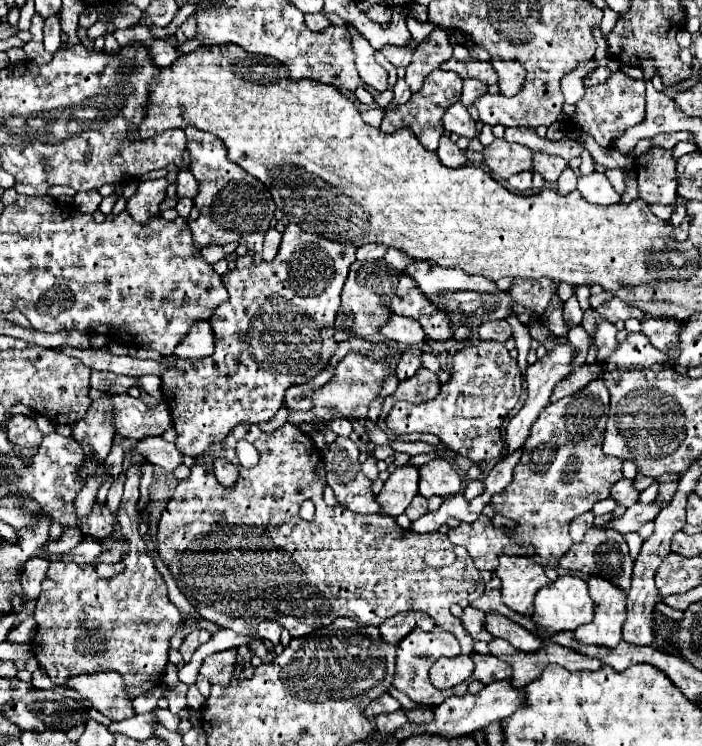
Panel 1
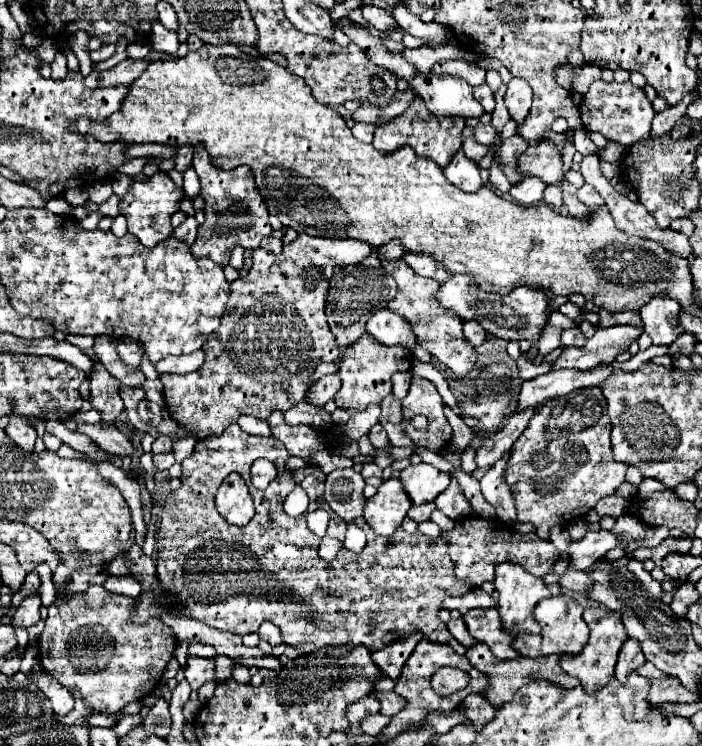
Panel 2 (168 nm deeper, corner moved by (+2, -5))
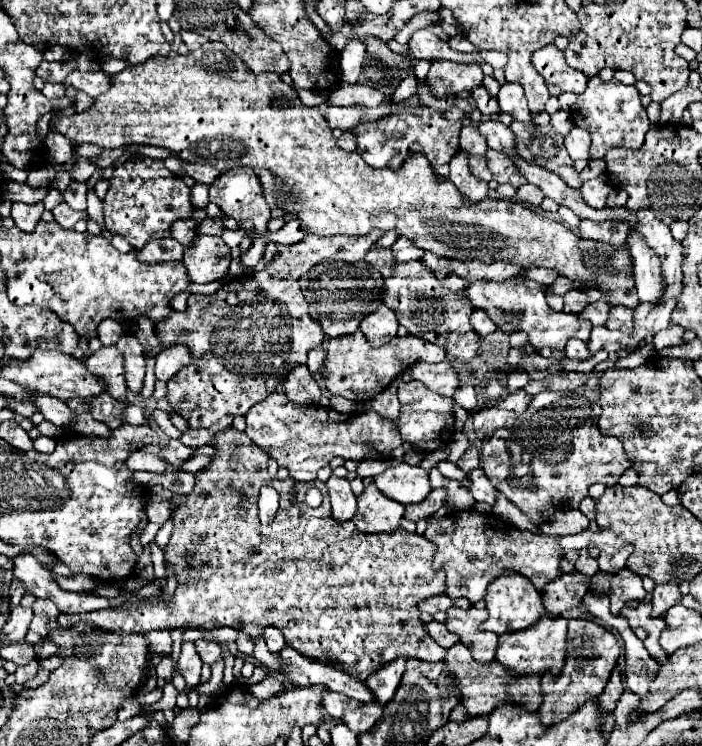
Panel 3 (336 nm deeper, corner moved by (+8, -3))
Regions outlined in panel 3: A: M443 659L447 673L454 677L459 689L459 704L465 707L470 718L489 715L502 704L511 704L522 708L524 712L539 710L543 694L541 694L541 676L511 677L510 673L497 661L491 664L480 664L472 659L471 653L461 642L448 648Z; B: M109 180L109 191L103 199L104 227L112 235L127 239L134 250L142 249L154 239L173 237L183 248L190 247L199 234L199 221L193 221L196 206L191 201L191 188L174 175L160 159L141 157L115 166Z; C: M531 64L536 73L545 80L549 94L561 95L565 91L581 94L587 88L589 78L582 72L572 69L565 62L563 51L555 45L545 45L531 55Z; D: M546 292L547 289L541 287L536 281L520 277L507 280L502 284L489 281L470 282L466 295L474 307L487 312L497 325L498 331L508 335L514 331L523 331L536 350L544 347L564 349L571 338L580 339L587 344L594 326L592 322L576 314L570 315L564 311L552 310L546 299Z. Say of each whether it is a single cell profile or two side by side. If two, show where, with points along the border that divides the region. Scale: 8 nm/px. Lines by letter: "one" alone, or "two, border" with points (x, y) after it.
A: one
B: two, border (191, 219), (178, 219), (171, 226), (170, 236)
C: one
D: one

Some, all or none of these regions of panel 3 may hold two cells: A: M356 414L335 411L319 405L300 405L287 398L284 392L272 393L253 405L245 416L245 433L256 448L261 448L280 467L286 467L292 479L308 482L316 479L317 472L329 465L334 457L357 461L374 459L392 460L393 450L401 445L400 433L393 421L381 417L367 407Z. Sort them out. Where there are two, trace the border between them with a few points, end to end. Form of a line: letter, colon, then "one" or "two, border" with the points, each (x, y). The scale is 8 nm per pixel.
A: one

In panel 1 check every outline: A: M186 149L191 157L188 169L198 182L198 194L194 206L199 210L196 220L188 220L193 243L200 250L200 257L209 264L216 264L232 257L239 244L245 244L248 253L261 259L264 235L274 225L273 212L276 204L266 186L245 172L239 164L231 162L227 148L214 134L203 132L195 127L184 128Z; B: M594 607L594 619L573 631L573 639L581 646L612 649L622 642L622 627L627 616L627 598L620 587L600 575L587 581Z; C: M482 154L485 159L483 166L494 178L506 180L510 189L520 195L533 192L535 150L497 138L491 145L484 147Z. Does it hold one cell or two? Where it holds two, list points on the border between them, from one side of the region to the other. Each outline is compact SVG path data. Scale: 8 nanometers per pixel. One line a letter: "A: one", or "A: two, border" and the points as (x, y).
A: two, border (238, 244), (236, 242), (230, 242), (225, 245), (209, 244), (200, 251)
B: one
C: two, border (532, 172), (526, 170), (513, 173), (506, 181)

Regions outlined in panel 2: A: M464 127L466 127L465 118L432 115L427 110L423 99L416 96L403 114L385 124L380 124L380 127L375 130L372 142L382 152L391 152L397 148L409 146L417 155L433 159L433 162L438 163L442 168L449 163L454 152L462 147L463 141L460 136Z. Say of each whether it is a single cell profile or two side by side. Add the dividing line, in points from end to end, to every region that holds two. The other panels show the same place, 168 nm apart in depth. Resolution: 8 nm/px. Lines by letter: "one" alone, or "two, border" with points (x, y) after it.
A: one

